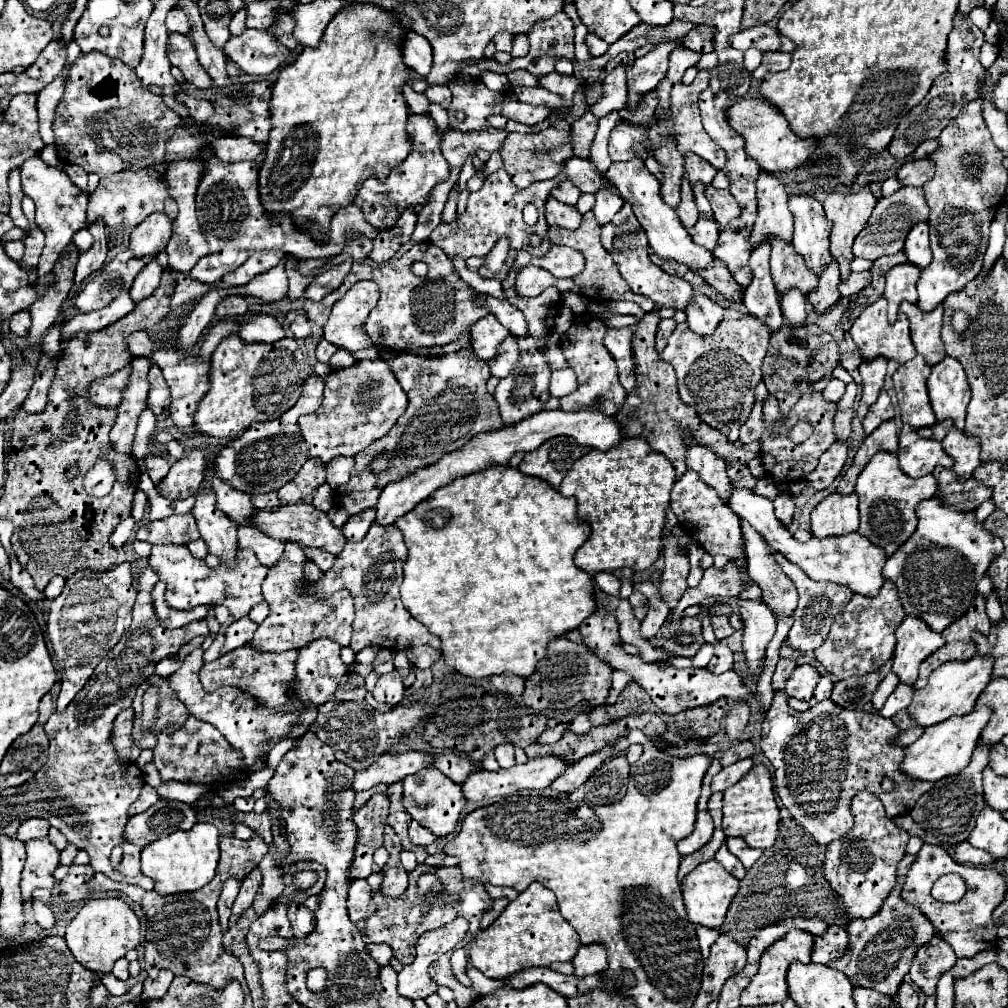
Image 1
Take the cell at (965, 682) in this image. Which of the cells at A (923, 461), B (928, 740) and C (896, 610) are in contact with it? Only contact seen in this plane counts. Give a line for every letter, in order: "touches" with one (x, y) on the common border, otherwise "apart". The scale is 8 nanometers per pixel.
A: apart
B: touches (949, 717)
C: apart

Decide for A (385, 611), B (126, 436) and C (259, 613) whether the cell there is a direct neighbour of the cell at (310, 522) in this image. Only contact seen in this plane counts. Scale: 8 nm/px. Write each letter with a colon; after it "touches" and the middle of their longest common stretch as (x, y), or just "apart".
A: touches (341, 550)
B: apart
C: apart

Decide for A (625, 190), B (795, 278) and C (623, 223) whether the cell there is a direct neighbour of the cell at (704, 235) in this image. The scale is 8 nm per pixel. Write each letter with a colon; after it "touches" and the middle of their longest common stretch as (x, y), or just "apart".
A: touches (698, 243)
B: apart
C: apart

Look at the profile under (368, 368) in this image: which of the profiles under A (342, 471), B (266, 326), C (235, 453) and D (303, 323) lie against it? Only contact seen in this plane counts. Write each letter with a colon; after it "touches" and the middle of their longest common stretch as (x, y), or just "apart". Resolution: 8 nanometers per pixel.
A: touches (339, 456)
B: apart
C: touches (308, 413)
D: apart

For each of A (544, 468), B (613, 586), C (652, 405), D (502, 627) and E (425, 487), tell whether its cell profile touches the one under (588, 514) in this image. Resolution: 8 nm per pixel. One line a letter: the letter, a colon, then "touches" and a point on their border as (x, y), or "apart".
A: touches (571, 467)
B: touches (602, 571)
C: touches (662, 454)
D: touches (586, 524)
E: touches (607, 449)

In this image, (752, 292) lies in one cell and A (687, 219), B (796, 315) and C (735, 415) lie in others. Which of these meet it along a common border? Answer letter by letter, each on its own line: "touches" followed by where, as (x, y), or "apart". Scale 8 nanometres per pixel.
A: apart
B: touches (781, 309)
C: touches (759, 319)

